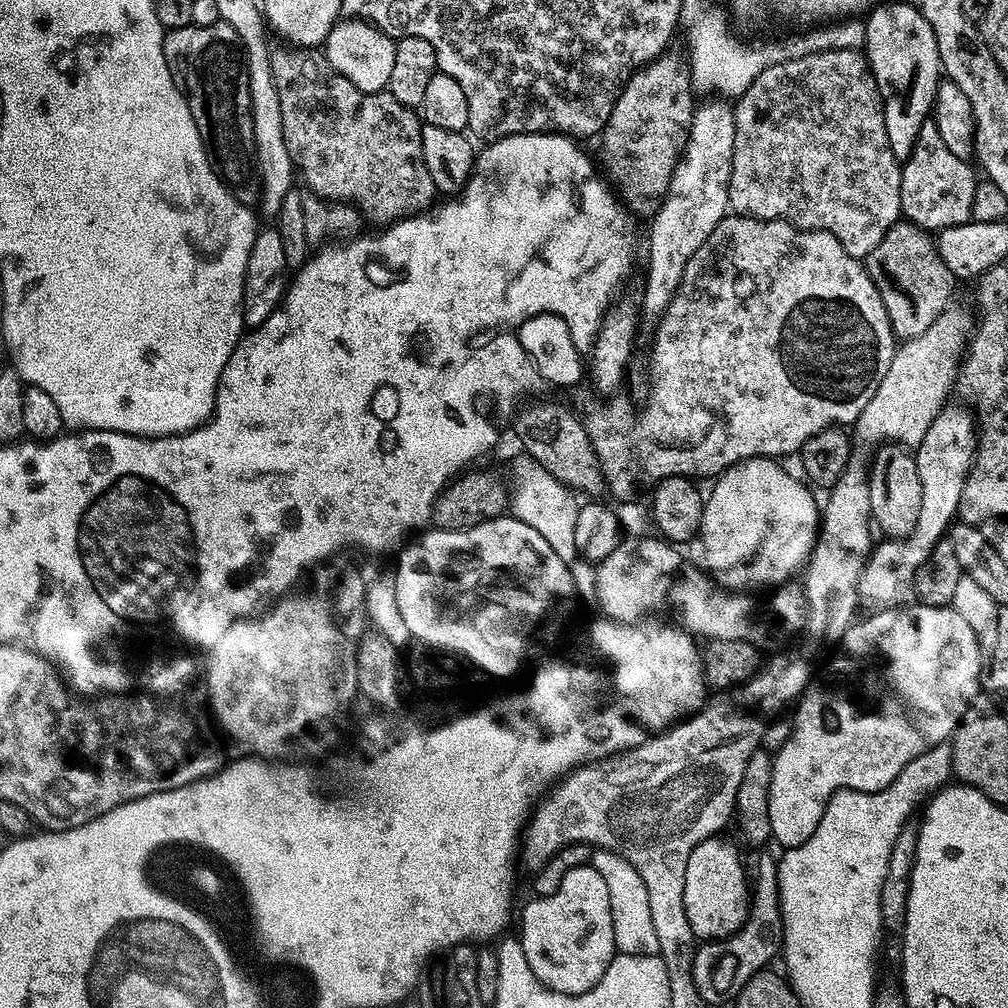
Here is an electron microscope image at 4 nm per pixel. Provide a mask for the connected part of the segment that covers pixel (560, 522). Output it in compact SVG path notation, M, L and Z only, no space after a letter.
M527 454L520 457L512 464L512 484L510 480L510 512L517 520L526 522L526 526L534 526L546 542L550 542L550 550L562 558L569 566L575 565L578 560L576 543L574 542L574 522L578 522L580 504L574 495L573 489L567 488L550 470L546 470Z

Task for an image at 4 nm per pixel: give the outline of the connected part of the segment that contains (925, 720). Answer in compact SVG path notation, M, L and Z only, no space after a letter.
M913 602L907 606L899 608L886 608L873 611L873 616L868 616L865 620L857 619L848 625L844 630L843 636L838 641L840 656L832 665L829 666L828 680L821 684L817 682L809 683L805 688L803 696L800 697L795 705L796 716L791 717L792 733L790 738L780 747L779 752L775 753L772 762L772 781L770 782L770 830L772 831L772 840L781 844L781 849L787 850L797 848L800 844L806 842L814 834L818 822L822 822L822 814L830 802L830 798L836 792L844 788L858 790L859 792L877 792L894 782L914 758L926 754L934 746L945 743L955 732L956 727L960 725L960 719L966 714L966 710L972 705L978 693L982 688L982 647L976 640L974 630L970 630L970 625L955 612L951 606L935 608L926 606L919 602Z

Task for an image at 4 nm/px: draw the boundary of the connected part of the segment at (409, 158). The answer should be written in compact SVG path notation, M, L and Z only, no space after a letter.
M284 48L272 52L274 86L278 86L278 102L282 105L282 134L293 165L299 175L300 172L304 175L312 192L325 201L347 202L367 223L369 220L380 224L376 226L391 226L398 220L427 213L437 203L436 180L432 177L433 169L424 160L421 117L386 90L358 90L350 78L338 74L338 70L328 64L323 51Z

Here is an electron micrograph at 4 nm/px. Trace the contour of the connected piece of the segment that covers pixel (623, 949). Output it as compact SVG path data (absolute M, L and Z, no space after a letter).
M596 850L592 853L590 867L598 870L602 878L606 881L606 894L610 894L610 918L614 922L614 942L616 943L617 953L625 956L654 956L658 953L658 938L654 934L654 921L650 918L650 894L646 894L646 882L638 878L638 870L613 852Z

